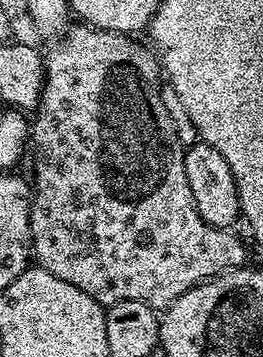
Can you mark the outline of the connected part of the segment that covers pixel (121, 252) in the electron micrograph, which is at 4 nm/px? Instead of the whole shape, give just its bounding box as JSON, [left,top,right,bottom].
[29,24,247,312]

